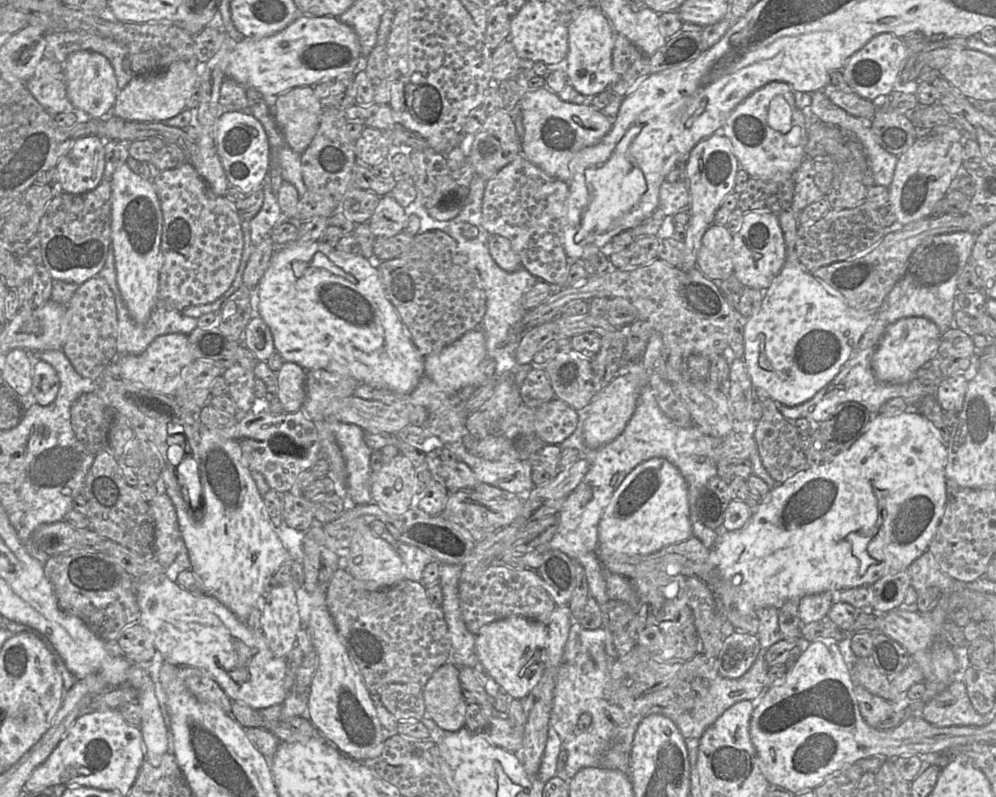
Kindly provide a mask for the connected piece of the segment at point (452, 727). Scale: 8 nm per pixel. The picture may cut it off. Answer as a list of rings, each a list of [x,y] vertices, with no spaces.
[[[446,663],[422,688],[425,715],[446,732],[456,732],[465,726],[467,703],[462,694],[459,672],[459,666]]]

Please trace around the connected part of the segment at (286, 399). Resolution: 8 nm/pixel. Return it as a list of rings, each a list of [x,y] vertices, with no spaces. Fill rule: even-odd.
[[[285,361],[277,372],[277,400],[286,413],[296,412],[306,396],[307,371],[296,363]]]

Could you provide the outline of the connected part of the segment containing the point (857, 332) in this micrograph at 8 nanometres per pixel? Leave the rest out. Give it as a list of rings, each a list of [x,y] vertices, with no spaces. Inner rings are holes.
[[[790,210],[775,214],[778,215],[786,244],[786,261],[770,286],[764,290],[765,297],[760,310],[744,319],[743,360],[752,386],[764,389],[775,402],[793,407],[813,398],[839,374],[873,323],[876,312],[854,309],[830,295],[821,282],[799,262],[796,253],[797,230],[800,225],[797,214]]]

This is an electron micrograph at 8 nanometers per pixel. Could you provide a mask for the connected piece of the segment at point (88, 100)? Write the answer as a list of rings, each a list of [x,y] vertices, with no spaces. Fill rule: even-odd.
[[[90,50],[77,51],[68,56],[63,69],[67,96],[74,108],[97,120],[111,114],[119,89],[114,69],[105,56]]]

